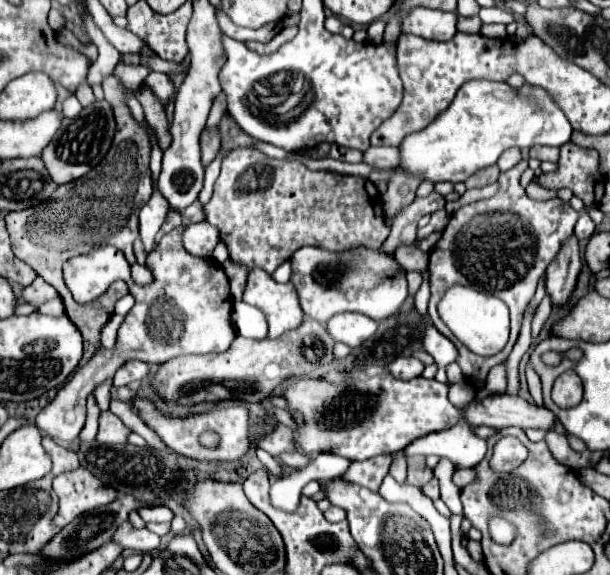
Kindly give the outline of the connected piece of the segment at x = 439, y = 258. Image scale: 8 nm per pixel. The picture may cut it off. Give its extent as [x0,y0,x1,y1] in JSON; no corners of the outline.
[428,161,578,387]

